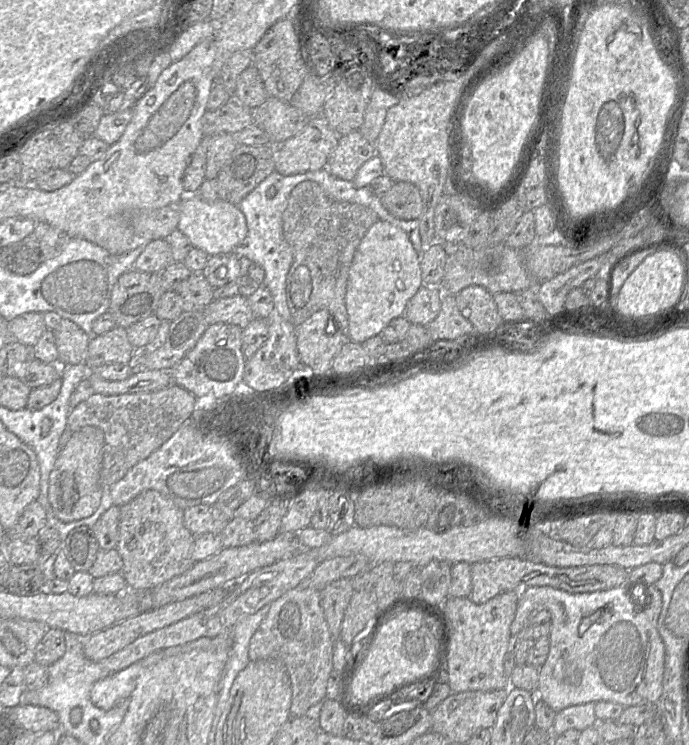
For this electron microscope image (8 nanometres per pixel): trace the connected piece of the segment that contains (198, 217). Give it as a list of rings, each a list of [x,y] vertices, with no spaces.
[[[197,194],[184,195],[176,205],[179,212],[177,229],[191,242],[193,247],[203,250],[209,256],[233,253],[247,235],[247,224],[244,214],[238,205],[226,200],[207,202]]]

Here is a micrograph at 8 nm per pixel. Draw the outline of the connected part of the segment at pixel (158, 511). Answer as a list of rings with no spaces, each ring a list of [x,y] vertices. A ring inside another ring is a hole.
[[[146,490],[120,506],[119,541],[116,550],[123,560],[122,575],[131,591],[150,591],[162,583],[186,572],[193,564],[192,548],[195,536],[184,526],[184,511],[170,498],[156,490]]]

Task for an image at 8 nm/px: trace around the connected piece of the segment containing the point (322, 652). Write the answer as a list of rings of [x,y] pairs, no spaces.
[[[296,587],[270,603],[268,614],[250,640],[249,659],[276,659],[285,665],[292,688],[290,714],[304,716],[311,706],[326,698],[334,643],[320,604],[320,590]]]

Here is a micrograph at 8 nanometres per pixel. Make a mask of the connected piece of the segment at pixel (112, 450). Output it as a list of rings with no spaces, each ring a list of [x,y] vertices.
[[[170,386],[148,393],[103,395],[94,393],[70,410],[67,426],[76,432],[85,426],[100,428],[104,433],[103,459],[100,470],[102,486],[112,486],[130,468],[160,448],[195,411],[195,397],[184,388]]]

